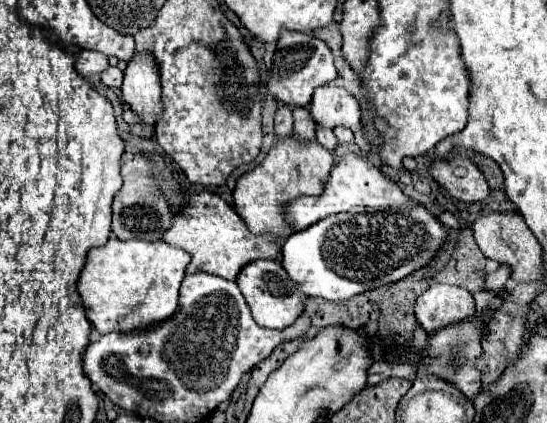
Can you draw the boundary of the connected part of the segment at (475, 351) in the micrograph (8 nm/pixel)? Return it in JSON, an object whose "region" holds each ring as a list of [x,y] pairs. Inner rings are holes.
{"region":[[[481,311],[467,321],[449,325],[449,327],[437,331],[435,335],[429,335],[429,347],[425,349],[425,363],[429,367],[429,373],[453,383],[459,391],[463,391],[463,395],[467,399],[473,399],[481,391],[481,373],[475,369],[475,359],[481,355],[481,337],[483,337],[483,325],[479,325],[479,321],[481,321]]]}

